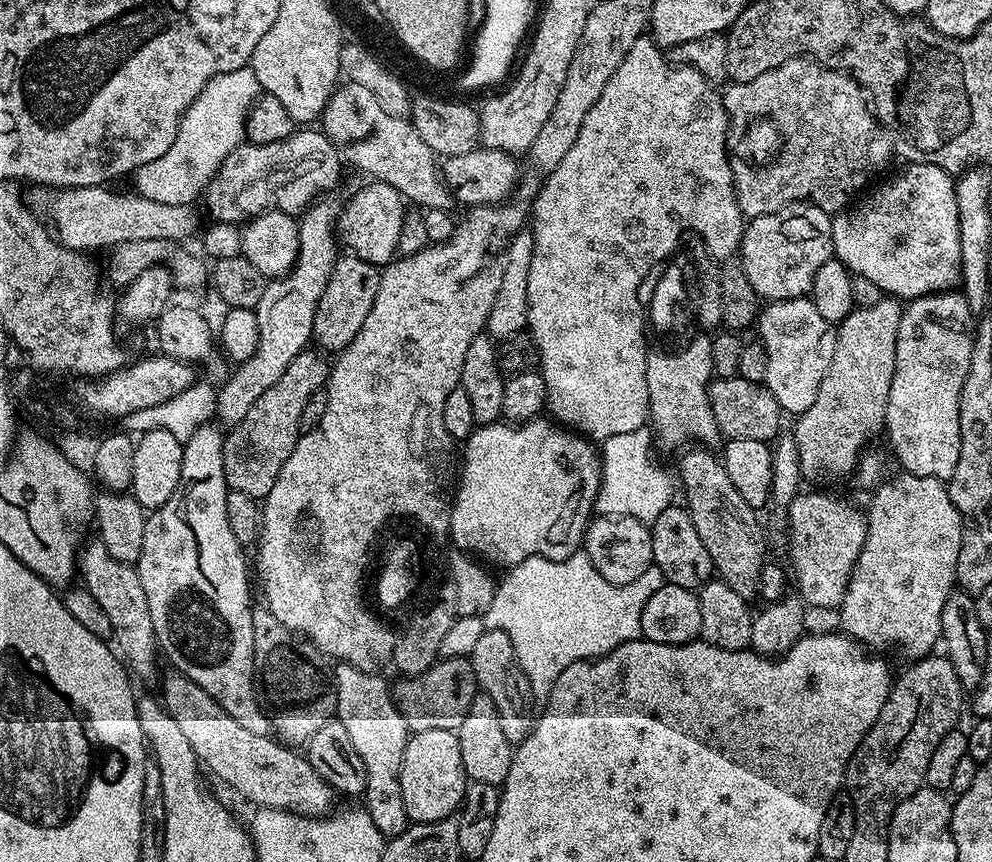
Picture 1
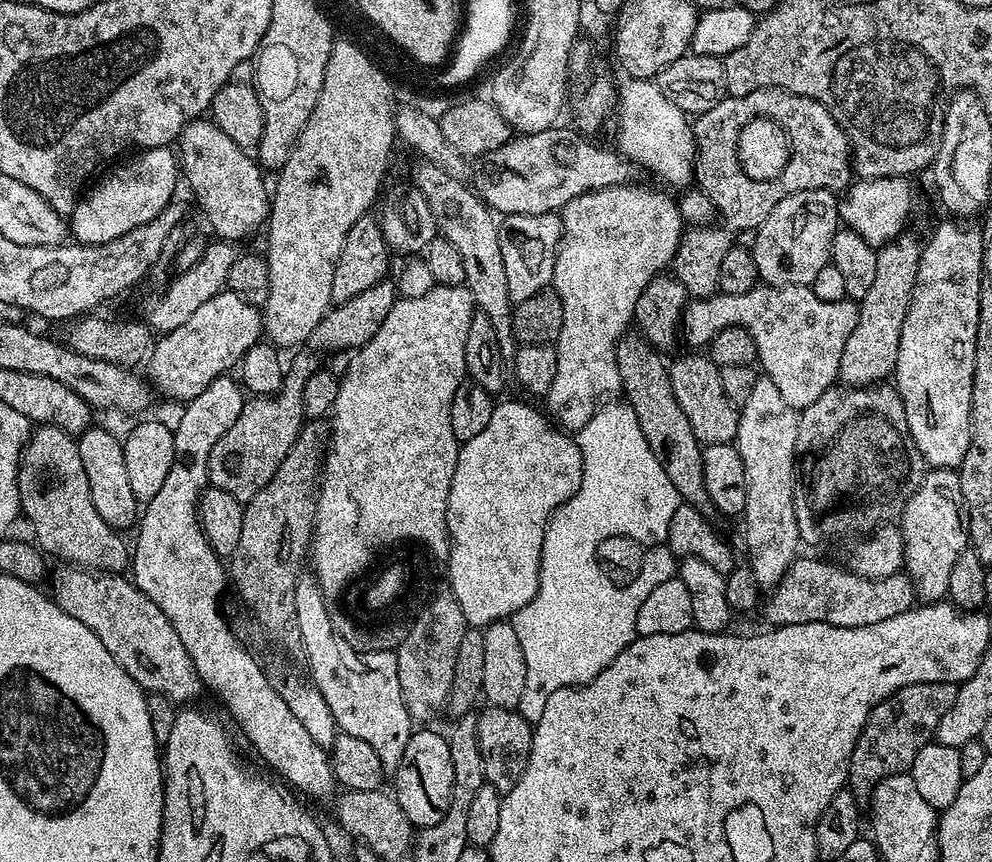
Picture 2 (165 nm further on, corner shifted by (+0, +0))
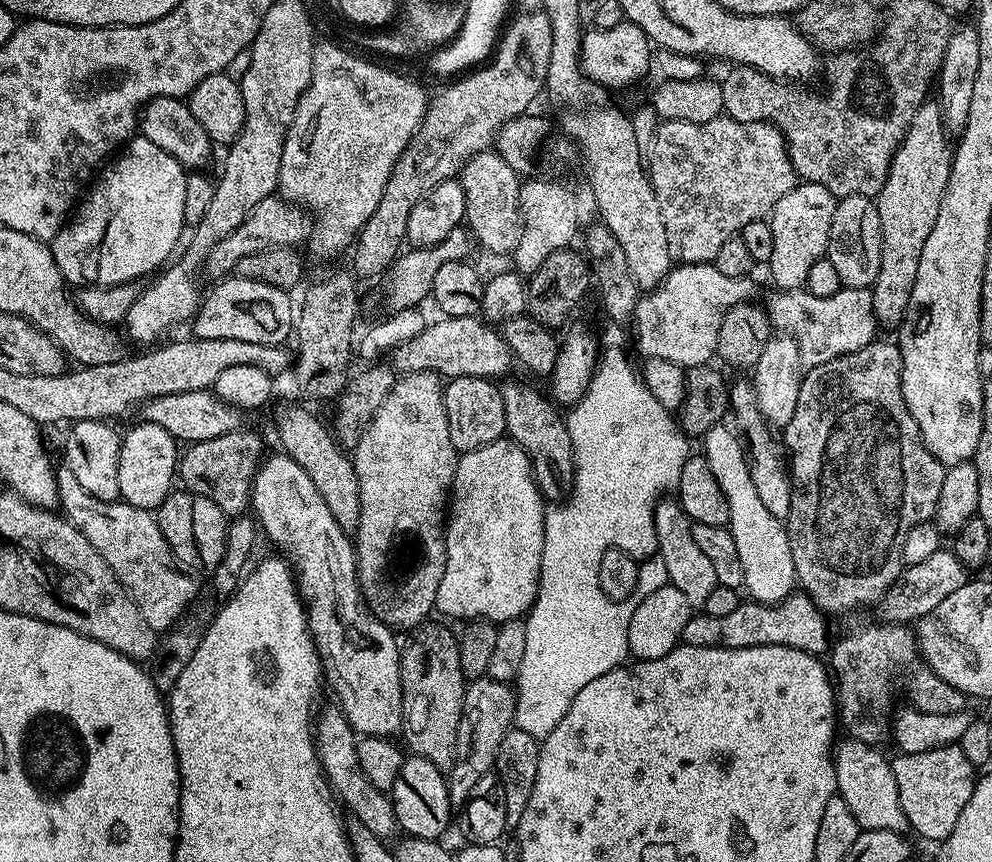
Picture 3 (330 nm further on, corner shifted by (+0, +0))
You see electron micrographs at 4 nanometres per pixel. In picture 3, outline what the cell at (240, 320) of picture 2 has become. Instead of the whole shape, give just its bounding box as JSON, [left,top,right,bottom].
[190,274,294,344]

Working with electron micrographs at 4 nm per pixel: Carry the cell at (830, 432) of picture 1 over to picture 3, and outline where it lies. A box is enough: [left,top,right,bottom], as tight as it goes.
[871,103,954,329]

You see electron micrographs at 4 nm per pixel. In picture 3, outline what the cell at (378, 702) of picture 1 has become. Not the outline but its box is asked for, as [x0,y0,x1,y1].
[250,454,404,737]

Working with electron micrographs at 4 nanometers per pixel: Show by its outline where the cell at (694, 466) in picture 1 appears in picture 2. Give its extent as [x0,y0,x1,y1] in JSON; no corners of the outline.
[615,333,708,506]

